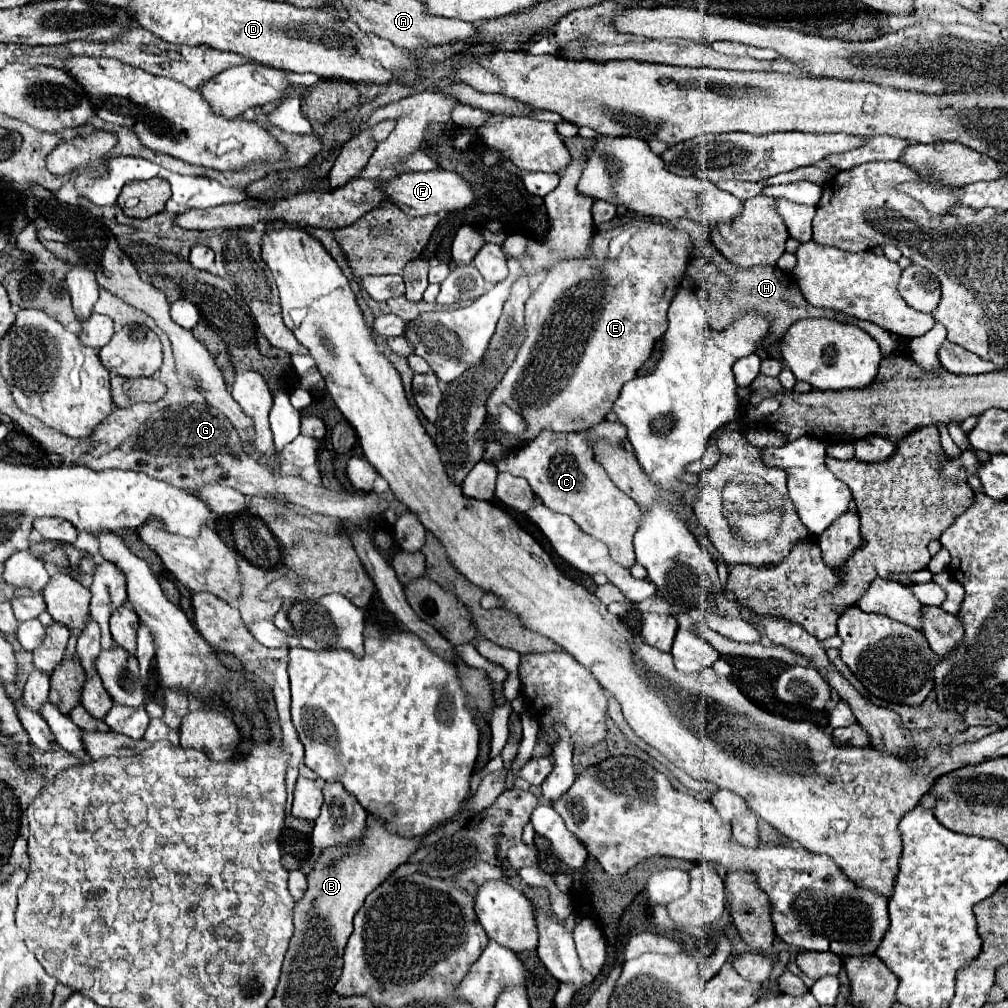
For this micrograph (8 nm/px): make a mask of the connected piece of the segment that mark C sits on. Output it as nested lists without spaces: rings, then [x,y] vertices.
[[[606,420],[587,431],[578,433],[544,431],[526,447],[520,447],[508,453],[506,457],[502,457],[496,463],[496,467],[498,471],[508,471],[516,477],[524,477],[548,509],[570,515],[584,533],[608,545],[610,559],[614,563],[622,567],[632,567],[636,563],[632,537],[640,527],[642,511],[628,495],[624,495],[610,481],[604,467],[596,461],[592,443],[600,439],[602,435],[614,445],[623,445],[627,438],[627,429],[620,421]]]

